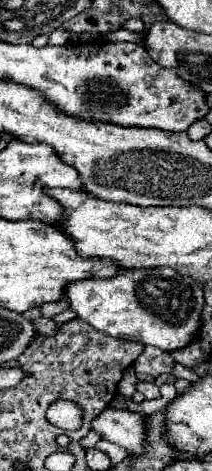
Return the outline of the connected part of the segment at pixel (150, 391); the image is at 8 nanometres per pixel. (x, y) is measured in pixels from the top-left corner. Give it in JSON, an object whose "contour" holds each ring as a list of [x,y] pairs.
{"contour":[[[138,382],[136,384],[136,390],[144,394],[144,398],[160,398],[160,392],[158,392],[158,386],[154,382]]]}

